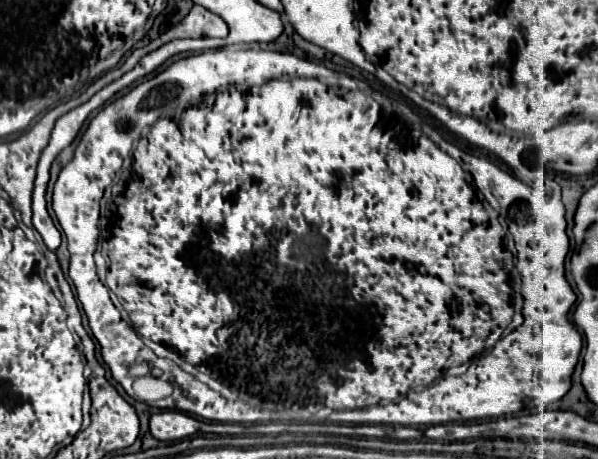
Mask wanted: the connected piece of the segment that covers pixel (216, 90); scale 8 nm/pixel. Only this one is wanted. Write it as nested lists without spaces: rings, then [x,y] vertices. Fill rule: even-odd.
[[[227,46],[227,47],[223,47],[223,48],[219,48],[219,49],[210,49],[210,50],[205,50],[205,51],[203,51],[203,52],[201,52],[201,53],[199,53],[199,54],[197,54],[197,55],[192,55],[192,56],[191,56],[191,58],[185,58],[185,60],[177,60],[177,62],[173,62],[173,64],[171,64],[171,66],[169,66],[169,68],[165,68],[165,70],[163,70],[163,72],[159,72],[159,74],[157,74],[157,76],[153,76],[153,78],[151,78],[151,80],[145,80],[145,82],[141,82],[141,84],[137,84],[137,86],[135,86],[135,88],[133,88],[133,90],[129,90],[129,92],[127,92],[127,94],[125,94],[125,96],[121,96],[121,98],[119,98],[119,100],[115,100],[115,102],[111,102],[111,104],[107,104],[107,106],[105,106],[105,108],[101,108],[101,110],[99,110],[99,114],[97,114],[97,116],[95,116],[95,118],[93,118],[93,120],[91,120],[91,122],[89,122],[89,128],[87,128],[87,130],[85,130],[85,134],[83,134],[83,136],[81,136],[81,142],[79,142],[79,146],[77,146],[77,150],[75,150],[75,156],[73,156],[73,160],[71,160],[71,162],[69,162],[69,164],[67,164],[67,166],[65,166],[65,168],[63,168],[63,170],[61,170],[61,174],[59,174],[59,178],[57,178],[57,182],[55,182],[55,188],[53,188],[53,210],[55,210],[55,216],[57,216],[57,220],[59,220],[59,224],[61,224],[61,228],[63,228],[63,232],[65,232],[65,236],[67,236],[67,242],[69,242],[69,254],[71,254],[71,266],[69,266],[69,278],[71,278],[71,280],[73,280],[73,284],[75,284],[75,290],[76,290],[76,291],[77,291],[77,298],[79,298],[79,302],[81,302],[81,304],[83,304],[83,310],[85,310],[85,314],[87,314],[87,320],[89,320],[89,328],[91,328],[91,332],[93,332],[93,336],[95,336],[95,338],[97,338],[97,342],[99,342],[99,346],[101,346],[101,358],[103,358],[103,362],[105,362],[105,364],[107,364],[107,366],[109,366],[109,370],[111,370],[111,376],[113,376],[113,378],[115,378],[115,380],[117,380],[117,382],[119,382],[119,384],[121,384],[121,386],[123,386],[123,388],[125,388],[125,392],[127,392],[127,394],[129,394],[129,396],[131,396],[131,394],[133,394],[133,388],[131,388],[131,380],[129,380],[129,378],[127,378],[127,376],[125,376],[125,366],[127,366],[127,364],[135,364],[135,360],[145,360],[145,362],[147,362],[147,364],[153,364],[153,366],[157,366],[157,362],[159,362],[159,366],[165,366],[165,368],[163,368],[163,378],[165,378],[165,380],[171,380],[171,382],[173,382],[173,384],[175,384],[175,392],[173,392],[173,394],[171,394],[171,396],[167,396],[167,398],[163,398],[163,400],[157,400],[157,402],[155,402],[155,404],[153,404],[153,406],[155,406],[155,408],[161,408],[161,410],[179,410],[179,412],[187,412],[187,414],[191,414],[191,416],[199,416],[199,418],[203,418],[203,420],[211,420],[211,422],[231,422],[231,424],[261,424],[261,422],[307,422],[307,420],[309,420],[309,422],[323,422],[323,420],[325,420],[325,422],[335,422],[335,424],[399,424],[399,426],[437,426],[437,424],[447,424],[447,422],[471,422],[471,420],[487,420],[487,418],[499,418],[499,416],[507,416],[507,414],[517,414],[517,413],[519,413],[519,412],[521,412],[521,411],[522,411],[522,410],[524,410],[524,409],[536,409],[536,410],[537,410],[537,409],[538,409],[538,410],[537,410],[537,411],[543,411],[543,410],[546,410],[546,409],[547,409],[547,407],[548,407],[548,406],[549,406],[549,405],[550,405],[550,404],[551,404],[551,402],[557,402],[557,400],[561,400],[561,398],[563,398],[563,396],[565,396],[565,394],[567,394],[567,392],[569,392],[569,388],[571,388],[571,374],[573,374],[573,370],[575,370],[575,366],[577,366],[577,360],[579,360],[579,352],[581,352],[581,334],[579,334],[579,332],[577,332],[577,328],[575,328],[575,326],[573,326],[573,324],[571,324],[571,320],[569,320],[569,310],[571,310],[571,306],[573,306],[573,302],[575,302],[575,298],[577,298],[577,296],[575,296],[575,292],[573,292],[573,290],[571,290],[571,286],[569,286],[569,284],[567,284],[567,280],[565,280],[565,256],[567,256],[567,252],[569,252],[569,238],[567,238],[567,234],[565,234],[565,228],[567,228],[567,224],[565,224],[565,206],[563,206],[563,202],[561,202],[561,194],[559,194],[559,210],[557,210],[557,206],[551,206],[551,202],[549,202],[549,200],[545,200],[545,196],[541,196],[541,198],[539,198],[539,196],[535,196],[535,198],[533,198],[533,188],[531,188],[531,186],[527,186],[527,184],[523,184],[523,182],[521,182],[521,180],[519,180],[519,204],[507,204],[507,228],[509,228],[509,232],[511,232],[511,234],[513,234],[513,240],[515,240],[515,248],[517,248],[517,270],[519,270],[519,274],[521,274],[521,278],[523,278],[523,300],[525,300],[525,304],[523,304],[523,316],[525,316],[525,322],[523,322],[523,324],[521,324],[521,326],[519,326],[519,328],[517,328],[517,330],[515,330],[515,332],[511,332],[511,334],[507,334],[507,336],[503,336],[503,330],[505,330],[505,328],[507,328],[507,326],[509,326],[509,324],[511,324],[511,318],[513,318],[513,308],[511,308],[511,300],[509,300],[509,294],[511,294],[511,272],[513,272],[513,254],[511,254],[511,250],[509,250],[509,242],[507,242],[507,234],[505,234],[505,230],[503,230],[503,226],[501,226],[501,224],[499,224],[499,214],[497,214],[497,212],[495,212],[495,210],[493,210],[493,208],[491,208],[491,206],[489,206],[489,204],[487,204],[487,200],[483,200],[483,196],[481,196],[481,192],[479,192],[479,190],[477,190],[477,188],[475,188],[475,184],[473,184],[473,180],[471,180],[471,176],[475,176],[475,164],[479,164],[479,158],[481,158],[481,160],[489,160],[489,162],[491,162],[491,160],[490,160],[490,159],[486,159],[486,158],[482,158],[482,157],[476,157],[476,156],[475,156],[475,155],[473,155],[473,154],[467,154],[467,152],[466,152],[466,151],[464,151],[464,150],[462,150],[462,149],[461,149],[461,148],[459,148],[459,149],[460,149],[460,150],[461,150],[461,164],[463,164],[463,168],[467,168],[467,172],[465,172],[465,170],[463,170],[463,168],[461,168],[461,166],[459,166],[459,162],[457,162],[457,160],[453,160],[453,158],[451,158],[451,156],[449,156],[449,154],[447,154],[447,152],[443,152],[443,150],[441,150],[441,148],[439,148],[439,146],[437,146],[437,142],[441,142],[441,138],[443,138],[443,140],[445,140],[445,142],[451,142],[451,141],[448,141],[448,140],[446,140],[446,139],[445,139],[445,138],[444,138],[444,137],[443,137],[443,136],[442,136],[442,135],[441,135],[441,133],[440,133],[440,131],[439,131],[439,130],[438,130],[438,129],[436,129],[436,128],[435,128],[435,127],[433,127],[433,126],[431,126],[431,125],[428,125],[428,124],[424,124],[424,125],[423,125],[423,133],[421,133],[421,132],[413,132],[413,128],[411,128],[411,126],[409,126],[409,124],[407,124],[407,122],[405,122],[405,120],[403,120],[403,116],[399,116],[399,114],[395,114],[395,110],[393,110],[393,108],[391,108],[391,106],[383,106],[383,104],[379,104],[379,102],[377,102],[377,100],[373,100],[373,98],[371,98],[371,96],[365,96],[365,94],[363,94],[363,92],[362,92],[362,91],[361,91],[361,92],[360,92],[360,90],[359,90],[359,83],[358,83],[358,81],[357,81],[357,80],[356,80],[356,79],[355,79],[355,78],[353,78],[353,77],[351,77],[351,76],[349,76],[349,75],[347,75],[347,74],[345,74],[345,73],[340,73],[340,72],[336,72],[336,71],[334,71],[334,70],[331,70],[331,69],[329,69],[329,68],[327,68],[327,67],[326,67],[326,66],[325,66],[325,65],[323,65],[323,64],[322,64],[322,63],[318,63],[318,62],[314,62],[314,61],[310,61],[310,60],[308,60],[308,59],[307,59],[307,58],[299,58],[299,57],[297,57],[297,56],[295,56],[295,55],[294,55],[294,54],[290,54],[290,53],[279,53],[279,52],[275,52],[275,51],[270,51],[270,50],[263,50],[263,49],[252,49],[252,48],[245,48],[245,49],[243,49],[243,50],[241,50],[241,49],[240,49],[240,50],[231,50],[231,49],[230,49],[230,46]],[[127,150],[131,150],[131,156],[129,156],[129,160],[131,160],[131,164],[129,164],[129,168],[127,168],[127,170],[125,170],[125,174],[123,174],[123,178],[121,178],[121,180],[119,180],[119,182],[117,182],[117,184],[115,184],[115,186],[113,186],[113,192],[111,192],[111,200],[113,200],[113,206],[115,206],[115,226],[111,226],[111,236],[109,236],[109,238],[107,238],[107,240],[105,240],[105,242],[103,242],[103,254],[105,254],[105,256],[107,256],[107,264],[109,264],[109,274],[107,274],[107,286],[109,286],[109,288],[111,288],[111,290],[113,290],[113,292],[115,292],[115,296],[117,296],[117,298],[119,298],[119,302],[121,302],[121,306],[123,306],[123,308],[125,308],[125,312],[127,312],[127,314],[129,314],[129,318],[131,318],[131,324],[133,324],[133,328],[135,328],[135,330],[137,330],[137,332],[139,332],[139,334],[141,334],[141,336],[143,336],[143,338],[145,338],[145,344],[147,344],[147,346],[151,346],[151,348],[153,348],[153,350],[155,350],[155,354],[159,354],[159,356],[161,356],[161,354],[163,354],[163,358],[169,358],[169,360],[173,360],[173,362],[175,362],[175,364],[177,364],[177,366],[179,366],[179,368],[181,368],[181,370],[185,370],[185,372],[181,372],[181,370],[179,370],[179,368],[175,368],[175,366],[171,366],[171,362],[165,362],[165,360],[159,360],[159,358],[157,358],[157,356],[155,356],[155,354],[153,354],[153,352],[151,352],[151,350],[149,350],[149,348],[147,348],[147,346],[145,346],[145,344],[143,344],[143,340],[141,340],[141,336],[139,336],[139,334],[137,334],[137,332],[135,332],[135,330],[133,330],[133,328],[131,328],[131,326],[129,326],[129,324],[127,324],[127,322],[125,322],[125,320],[123,320],[123,316],[121,316],[121,312],[119,312],[119,310],[117,310],[117,308],[115,308],[115,304],[113,304],[113,302],[111,302],[111,298],[109,298],[109,290],[107,290],[107,288],[105,288],[105,286],[103,286],[103,284],[101,284],[101,282],[99,282],[99,278],[97,278],[97,272],[95,272],[95,260],[93,260],[93,254],[95,254],[95,248],[97,248],[97,240],[99,240],[99,230],[97,230],[97,220],[99,220],[99,198],[101,198],[101,196],[103,196],[103,190],[105,190],[105,188],[107,188],[107,186],[109,186],[109,184],[111,184],[111,180],[113,180],[113,176],[115,176],[115,172],[117,172],[117,170],[119,170],[119,168],[121,168],[121,164],[123,164],[123,160],[125,160],[125,154],[127,154]],[[187,221],[195,221],[195,228],[191,228],[191,238],[185,238],[185,232],[187,232]],[[187,240],[191,240],[191,244],[189,244],[189,246],[193,246],[193,254],[195,254],[195,256],[193,256],[193,254],[189,254],[189,250],[187,250]],[[171,246],[177,246],[177,248],[173,248],[173,250],[187,250],[187,256],[183,256],[183,264],[187,264],[187,268],[183,268],[183,280],[179,280],[179,284],[171,284],[171,264],[174,264],[174,257],[173,257],[173,256],[174,256],[174,254],[171,254]],[[223,270],[235,270],[235,274],[231,274],[231,276],[227,276],[227,280],[225,280],[225,282],[223,282],[223,276],[215,276],[215,272],[223,272]],[[231,302],[249,302],[249,318],[245,318],[245,320],[243,320],[243,312],[235,312],[235,304],[231,304]]]

